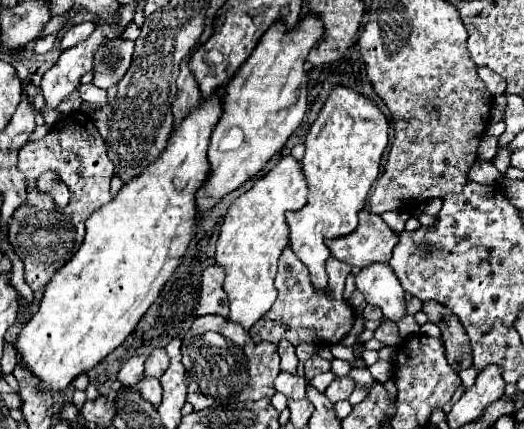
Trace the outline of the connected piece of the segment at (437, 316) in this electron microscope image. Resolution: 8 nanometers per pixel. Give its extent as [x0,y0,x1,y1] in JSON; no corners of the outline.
[423,301,473,371]

